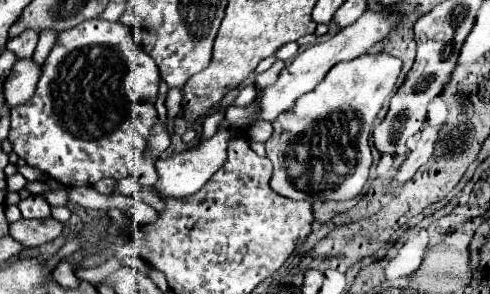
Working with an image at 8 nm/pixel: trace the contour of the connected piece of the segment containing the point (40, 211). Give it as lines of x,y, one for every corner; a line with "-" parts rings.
30,195
28,199
20,201
18,207
20,207
24,219
46,219
46,217
50,217
50,205
38,195

